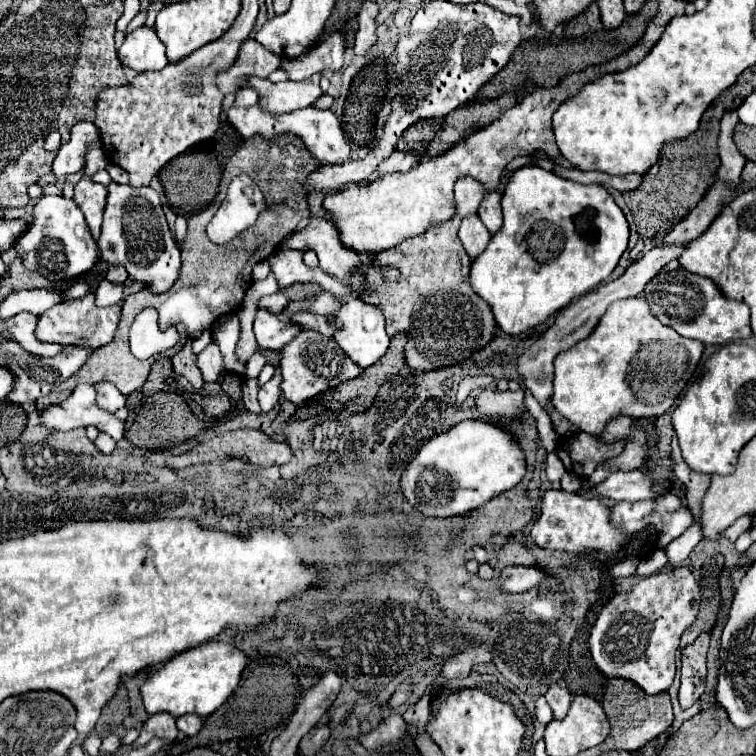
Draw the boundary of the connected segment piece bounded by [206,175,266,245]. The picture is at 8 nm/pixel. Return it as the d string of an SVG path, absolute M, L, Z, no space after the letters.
M238 175L230 183L228 195L222 201L218 213L208 223L208 237L222 245L232 237L234 231L244 231L254 225L264 209L266 201L258 185L248 175Z

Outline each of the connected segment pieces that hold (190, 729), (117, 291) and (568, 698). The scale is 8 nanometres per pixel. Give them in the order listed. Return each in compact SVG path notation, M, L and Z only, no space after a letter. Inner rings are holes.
M182 715L176 719L176 725L186 735L196 735L202 729L202 719L198 715Z
M102 279L100 285L98 285L98 289L96 289L96 303L98 303L98 307L108 307L108 305L120 303L122 289L124 289L124 287L112 285L110 281Z
M552 685L544 697L554 713L554 719L564 719L570 709L570 703L572 703L572 695L568 693L568 689L564 689L560 685Z

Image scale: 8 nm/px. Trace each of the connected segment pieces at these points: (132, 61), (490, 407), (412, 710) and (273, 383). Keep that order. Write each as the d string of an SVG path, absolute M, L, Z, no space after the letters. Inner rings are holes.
M140 27L126 35L118 57L124 67L134 69L136 73L160 71L168 65L166 47L158 41L158 35L150 27Z
M480 391L476 405L482 419L502 421L504 417L520 417L524 407L524 391Z
M422 697L418 703L410 705L410 707L404 711L404 721L406 721L406 723L416 723L416 727L420 729L420 727L426 725L428 715L430 715L430 701L426 701L426 699Z
M276 371L274 377L258 391L258 403L260 403L260 407L262 407L264 413L272 411L280 403L280 397L282 397L280 381L282 381L282 375L280 375L280 371Z

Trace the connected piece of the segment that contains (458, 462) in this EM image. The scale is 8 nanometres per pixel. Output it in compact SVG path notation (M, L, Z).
M466 419L450 431L432 437L420 449L402 473L402 491L412 505L420 505L424 515L454 517L466 515L492 497L516 487L524 475L524 451L510 431L480 419Z

